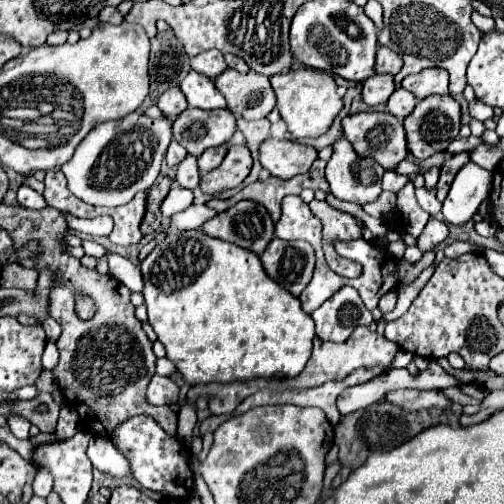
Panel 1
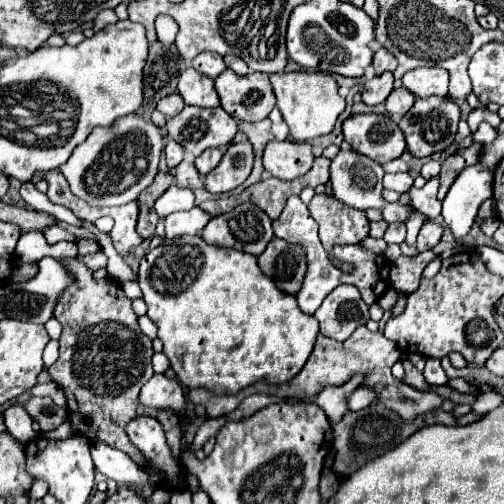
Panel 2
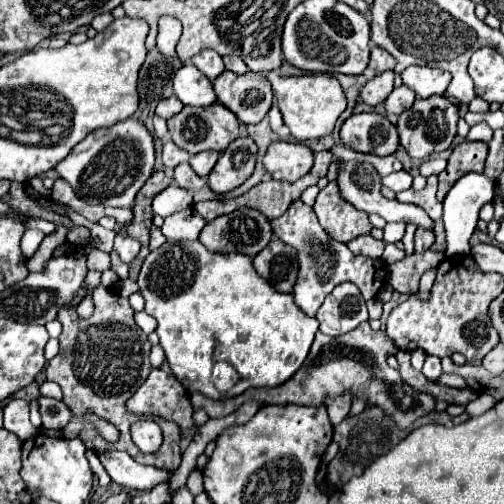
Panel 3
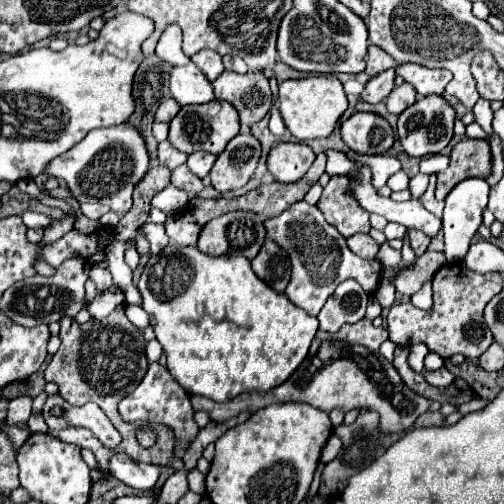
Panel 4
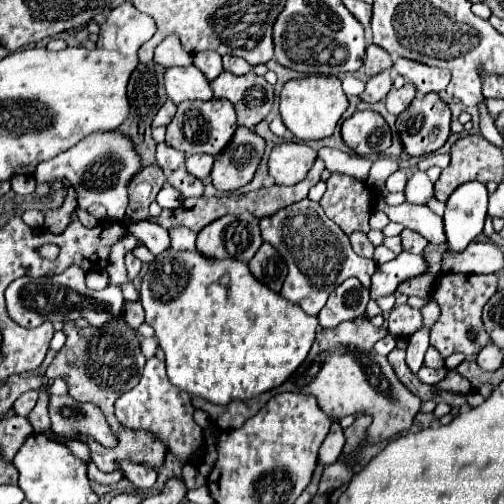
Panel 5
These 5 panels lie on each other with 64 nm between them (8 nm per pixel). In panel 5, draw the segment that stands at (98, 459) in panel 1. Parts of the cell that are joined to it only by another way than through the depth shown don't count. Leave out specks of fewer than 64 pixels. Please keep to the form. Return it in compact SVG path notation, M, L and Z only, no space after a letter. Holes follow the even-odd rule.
M120 460L120 468L118 468L124 478L128 478L137 489L149 489L156 482L156 470L148 468L144 464L132 464L130 460Z

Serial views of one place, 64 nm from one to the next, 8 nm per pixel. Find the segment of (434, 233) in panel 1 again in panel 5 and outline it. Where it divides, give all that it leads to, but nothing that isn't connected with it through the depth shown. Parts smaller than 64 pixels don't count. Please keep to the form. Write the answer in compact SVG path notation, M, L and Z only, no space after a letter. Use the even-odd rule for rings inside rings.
M412 230L402 232L402 248L404 250L410 250L414 254L422 254L426 244L428 244L428 240L424 236L420 236L418 232L412 232Z

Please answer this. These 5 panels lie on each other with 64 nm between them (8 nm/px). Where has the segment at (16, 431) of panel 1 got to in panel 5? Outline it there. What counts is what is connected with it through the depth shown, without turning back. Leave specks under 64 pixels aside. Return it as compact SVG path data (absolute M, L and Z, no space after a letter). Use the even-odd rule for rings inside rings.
M30 390L30 392L22 394L22 396L14 402L14 406L12 406L14 414L16 414L16 416L28 416L30 410L34 408L36 400L38 400L38 390Z

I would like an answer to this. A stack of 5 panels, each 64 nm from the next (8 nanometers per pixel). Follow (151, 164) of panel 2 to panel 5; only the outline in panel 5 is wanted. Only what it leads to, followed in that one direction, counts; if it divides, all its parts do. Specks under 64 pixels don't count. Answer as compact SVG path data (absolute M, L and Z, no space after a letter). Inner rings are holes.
M120 130L94 132L92 136L86 136L80 144L66 150L64 154L42 162L36 168L34 178L36 178L36 182L52 182L54 178L56 180L66 178L70 182L70 186L76 190L80 208L88 208L90 204L98 202L108 208L110 218L122 220L124 212L128 208L126 186L128 186L128 180L132 180L132 176L136 176L136 172L140 172L140 166L142 166L142 158L136 152L136 146L130 140L130 136L122 134Z

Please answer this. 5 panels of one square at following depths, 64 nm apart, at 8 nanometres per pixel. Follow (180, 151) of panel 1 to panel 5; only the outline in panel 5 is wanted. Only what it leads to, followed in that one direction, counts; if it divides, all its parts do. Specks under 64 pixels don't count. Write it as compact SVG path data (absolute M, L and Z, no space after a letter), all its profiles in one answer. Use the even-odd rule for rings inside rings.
M158 144L158 148L156 148L156 160L158 160L158 166L166 172L166 174L170 174L170 172L174 172L176 168L180 168L182 164L184 164L184 160L186 160L186 154L184 152L178 152L178 150L174 150L174 148L170 148L168 144Z

